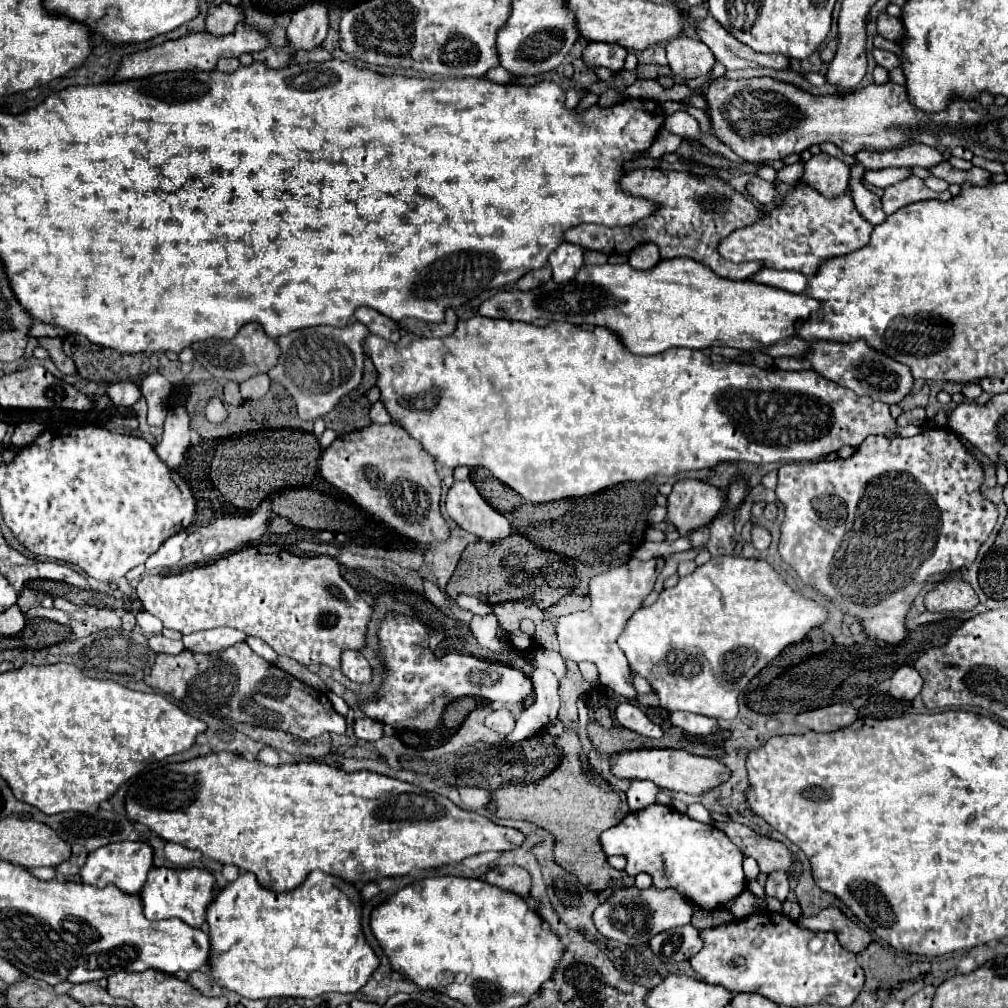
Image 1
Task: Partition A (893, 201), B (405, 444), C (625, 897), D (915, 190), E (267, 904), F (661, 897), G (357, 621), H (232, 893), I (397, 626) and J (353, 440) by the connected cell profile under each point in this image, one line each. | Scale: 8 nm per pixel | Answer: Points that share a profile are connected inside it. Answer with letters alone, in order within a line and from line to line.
A D
B J
C F
E H
G
I

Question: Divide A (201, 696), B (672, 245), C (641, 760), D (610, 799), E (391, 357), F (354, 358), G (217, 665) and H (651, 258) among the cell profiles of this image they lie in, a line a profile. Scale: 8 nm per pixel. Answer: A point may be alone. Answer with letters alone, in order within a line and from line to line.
A G
B
C
D
E
F
H

